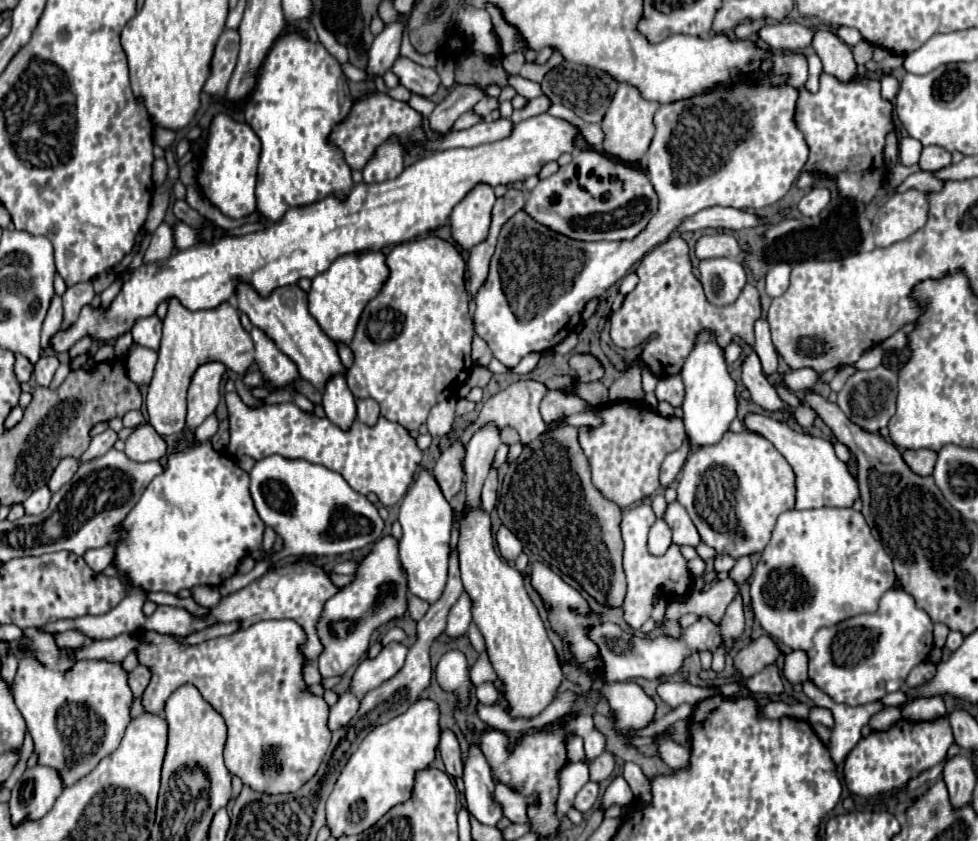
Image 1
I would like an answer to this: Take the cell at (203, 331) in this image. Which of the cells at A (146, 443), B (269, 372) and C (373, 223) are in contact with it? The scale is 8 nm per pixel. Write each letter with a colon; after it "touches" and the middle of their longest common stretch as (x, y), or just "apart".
A: touches (155, 429)
B: touches (254, 348)
C: touches (197, 309)

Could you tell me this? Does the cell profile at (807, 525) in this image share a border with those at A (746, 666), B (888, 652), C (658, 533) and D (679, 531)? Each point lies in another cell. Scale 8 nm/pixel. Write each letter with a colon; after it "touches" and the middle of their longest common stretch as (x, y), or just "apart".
A: touches (772, 638)
B: touches (849, 617)
C: apart
D: apart

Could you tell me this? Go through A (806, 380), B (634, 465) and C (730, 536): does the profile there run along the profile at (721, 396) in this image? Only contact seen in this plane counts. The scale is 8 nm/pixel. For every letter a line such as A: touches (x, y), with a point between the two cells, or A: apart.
A: apart
B: touches (684, 428)
C: touches (712, 443)

